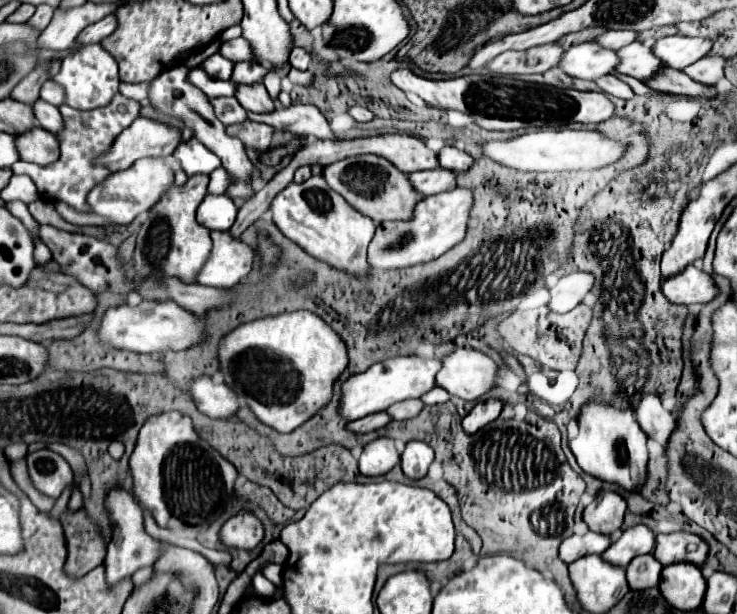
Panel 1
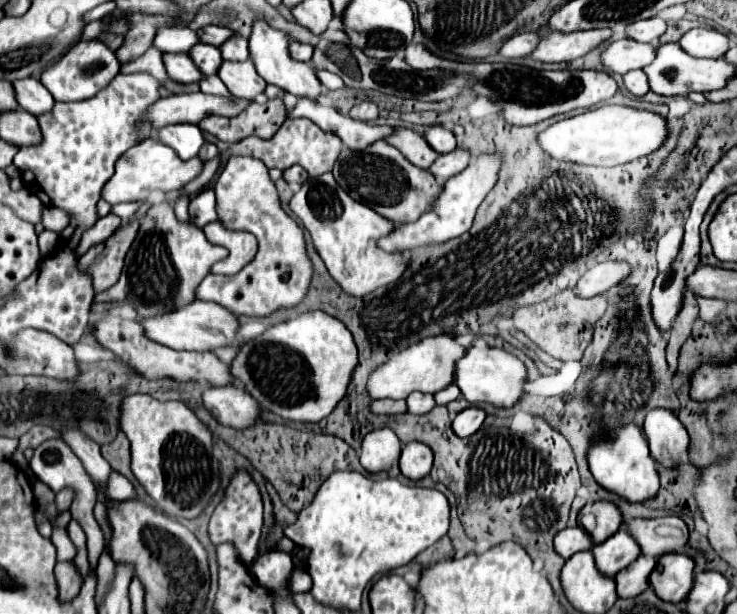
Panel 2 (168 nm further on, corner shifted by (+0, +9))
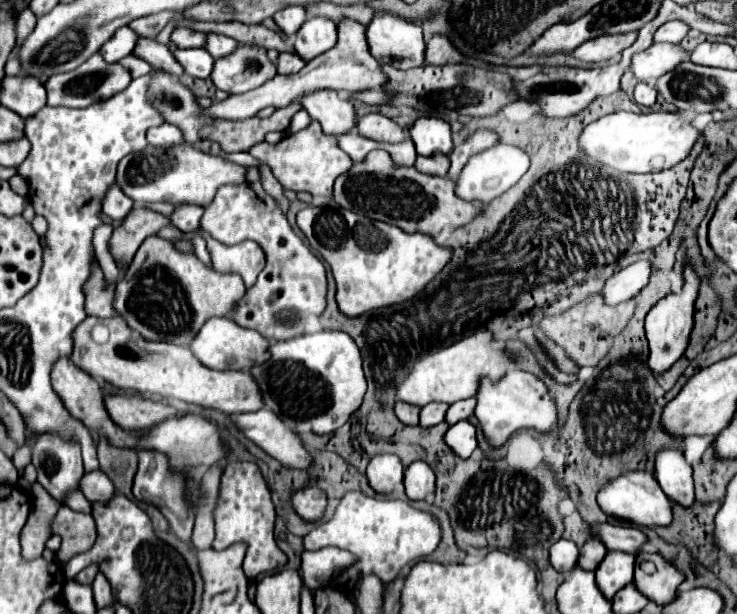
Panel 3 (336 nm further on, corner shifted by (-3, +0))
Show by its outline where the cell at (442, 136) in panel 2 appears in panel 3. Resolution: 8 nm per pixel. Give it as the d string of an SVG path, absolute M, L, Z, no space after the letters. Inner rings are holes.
M420 118L410 128L410 136L414 140L416 152L420 156L432 154L450 154L452 152L452 134L450 124L440 118Z

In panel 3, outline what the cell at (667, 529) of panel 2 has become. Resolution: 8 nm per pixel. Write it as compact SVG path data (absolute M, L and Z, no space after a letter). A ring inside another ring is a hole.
M608 524L608 526L598 526L596 530L592 530L592 534L600 536L608 550L624 550L628 554L638 554L648 544L646 534L632 526Z

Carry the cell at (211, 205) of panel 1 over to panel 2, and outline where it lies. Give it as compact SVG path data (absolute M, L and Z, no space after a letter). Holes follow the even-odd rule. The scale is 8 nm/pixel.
M203 191L189 203L189 217L195 225L205 227L207 223L217 221L217 209L215 209L215 193Z

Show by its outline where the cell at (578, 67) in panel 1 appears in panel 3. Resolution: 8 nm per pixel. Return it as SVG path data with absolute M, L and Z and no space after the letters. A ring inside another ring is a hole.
M652 44L644 52L634 54L630 70L640 82L652 84L660 74L672 70L672 66L680 64L686 58L686 52L678 44Z

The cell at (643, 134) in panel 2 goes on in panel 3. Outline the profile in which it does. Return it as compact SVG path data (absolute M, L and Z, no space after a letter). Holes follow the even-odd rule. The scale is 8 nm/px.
M614 112L588 124L578 136L578 146L588 158L618 172L646 174L660 172L682 162L690 154L690 148L694 146L698 134L700 132L692 124L682 124L680 116L672 112Z

